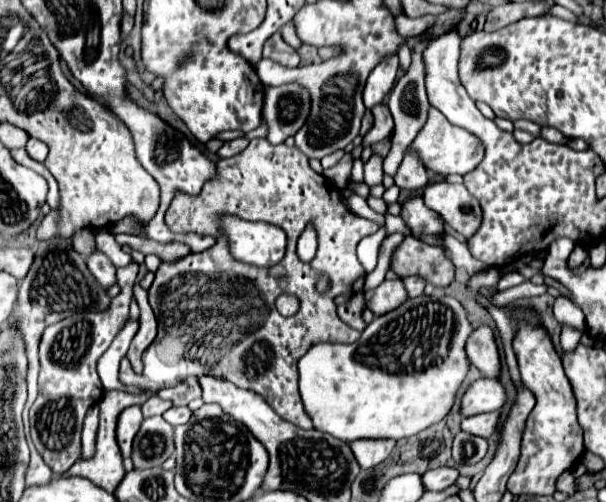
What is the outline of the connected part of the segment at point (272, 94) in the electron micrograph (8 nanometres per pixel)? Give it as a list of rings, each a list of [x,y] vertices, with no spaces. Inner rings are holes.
[[[297,84],[269,88],[263,102],[267,140],[281,144],[305,124],[309,116],[309,94]]]

